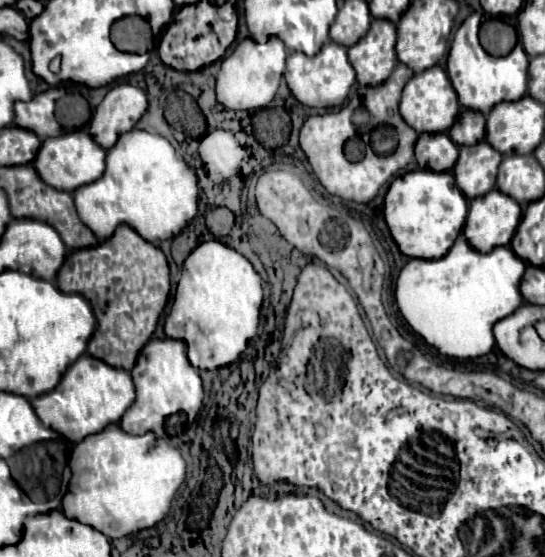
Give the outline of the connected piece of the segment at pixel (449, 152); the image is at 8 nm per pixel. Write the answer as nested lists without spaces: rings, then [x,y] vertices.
[[[419,134],[415,158],[423,170],[449,172],[457,162],[457,146],[447,134]]]

